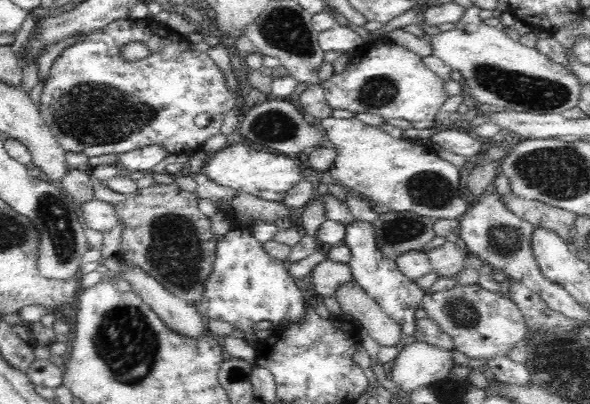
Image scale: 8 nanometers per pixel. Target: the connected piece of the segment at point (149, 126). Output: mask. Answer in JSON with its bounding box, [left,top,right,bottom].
[38,18,245,159]

